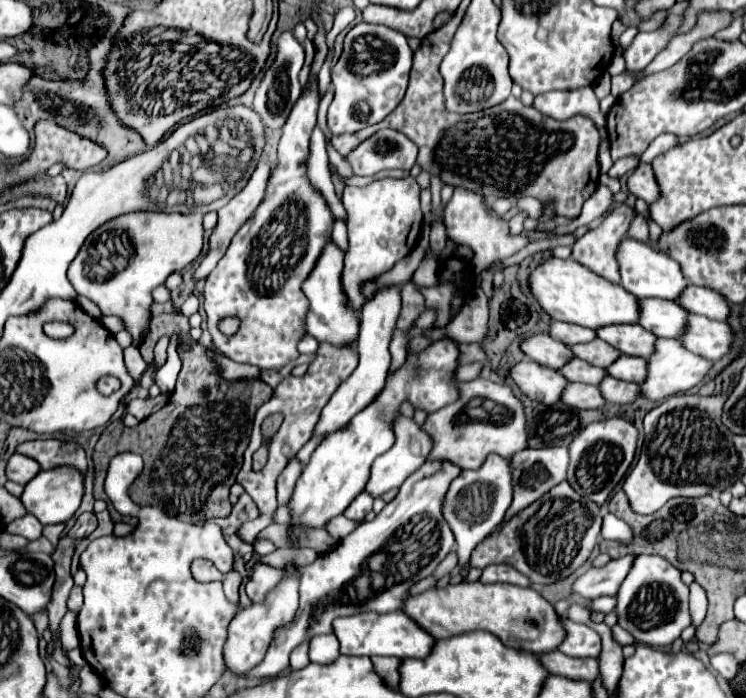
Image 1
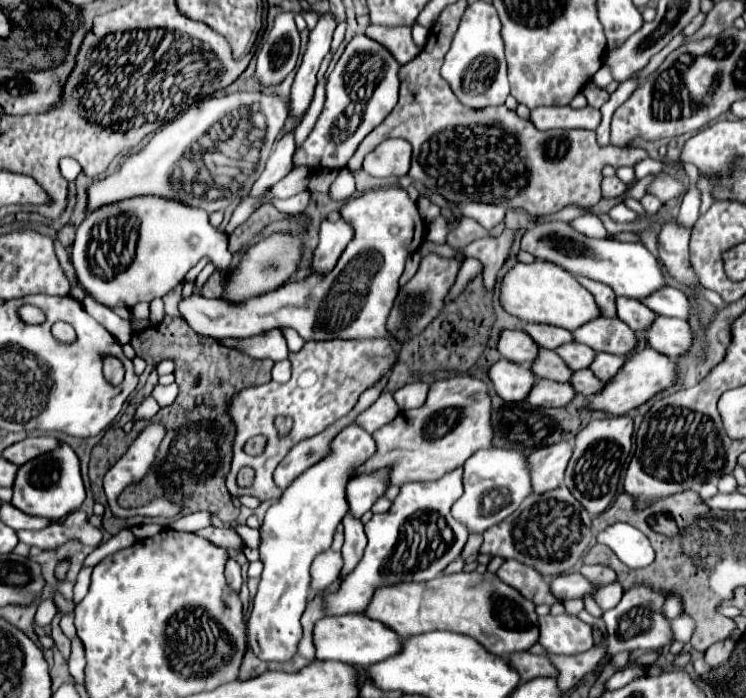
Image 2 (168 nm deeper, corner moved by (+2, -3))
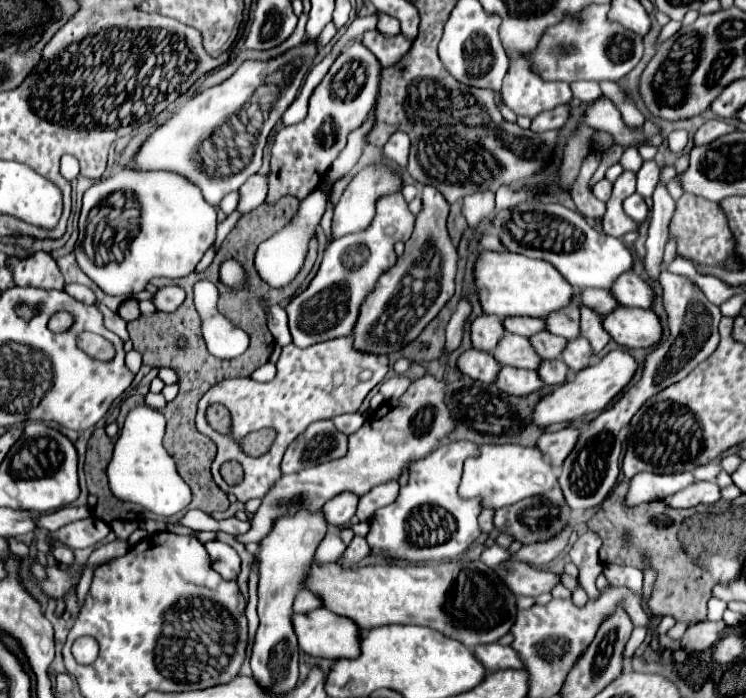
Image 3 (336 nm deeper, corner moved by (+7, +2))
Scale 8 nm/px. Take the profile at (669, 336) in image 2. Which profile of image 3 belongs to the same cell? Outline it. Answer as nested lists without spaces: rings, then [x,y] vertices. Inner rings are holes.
[[[617,307],[603,317],[603,329],[615,343],[629,349],[647,349],[661,341],[661,323],[651,309]]]

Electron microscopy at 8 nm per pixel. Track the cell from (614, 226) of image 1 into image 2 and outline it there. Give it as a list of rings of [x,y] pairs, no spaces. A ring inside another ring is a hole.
[[[576,274],[576,280],[594,294],[598,304],[602,304],[602,316],[606,316],[606,318],[616,316],[616,294],[610,286],[596,282],[596,280],[590,280],[586,276],[580,276],[580,274]]]

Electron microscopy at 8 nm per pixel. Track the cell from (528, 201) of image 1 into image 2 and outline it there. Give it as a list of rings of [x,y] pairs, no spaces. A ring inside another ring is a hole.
[[[581,216],[576,218],[570,224],[576,231],[588,237],[606,239],[611,235],[606,231],[604,225],[596,216]]]

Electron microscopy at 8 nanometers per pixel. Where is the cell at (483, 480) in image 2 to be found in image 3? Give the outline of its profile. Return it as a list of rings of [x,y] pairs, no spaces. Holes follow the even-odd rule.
[[[481,445],[479,457],[471,457],[465,461],[459,495],[465,499],[481,497],[485,507],[499,509],[499,507],[513,505],[527,497],[543,495],[551,491],[555,483],[557,483],[557,471],[537,447]]]

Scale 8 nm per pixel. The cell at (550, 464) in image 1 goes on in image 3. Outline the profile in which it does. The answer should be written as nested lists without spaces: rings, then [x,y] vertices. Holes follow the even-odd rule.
[[[567,427],[567,429],[561,429],[561,431],[555,431],[555,433],[543,433],[537,441],[537,447],[541,449],[541,453],[549,455],[553,465],[561,467],[565,457],[573,451],[577,439],[579,439],[579,429],[573,429],[573,427]]]

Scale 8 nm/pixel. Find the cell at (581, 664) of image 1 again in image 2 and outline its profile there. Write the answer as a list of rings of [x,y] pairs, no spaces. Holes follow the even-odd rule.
[[[518,652],[508,656],[510,664],[522,674],[522,682],[528,682],[538,676],[558,676],[556,666],[546,658],[546,656],[536,656],[532,652]]]

